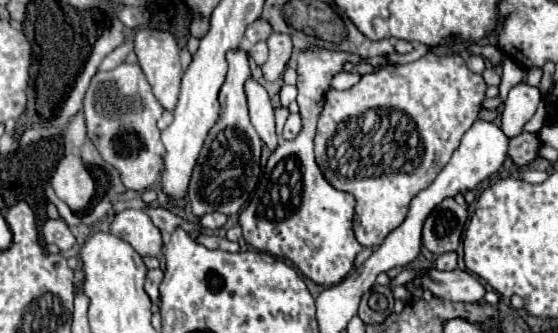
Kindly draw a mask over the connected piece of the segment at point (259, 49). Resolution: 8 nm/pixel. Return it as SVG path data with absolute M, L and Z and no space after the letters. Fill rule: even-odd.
M258 42L250 48L250 56L254 58L254 62L258 66L262 66L266 60L268 60L268 48L266 48L266 42Z

